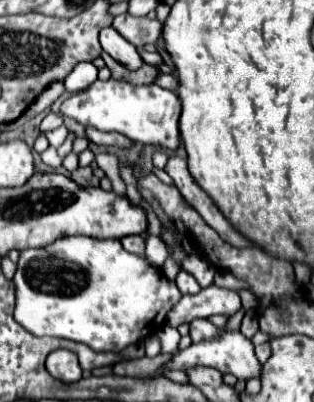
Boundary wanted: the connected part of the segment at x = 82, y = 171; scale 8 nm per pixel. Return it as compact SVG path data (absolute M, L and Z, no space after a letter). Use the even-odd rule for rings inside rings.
M79 167L77 171L71 173L71 179L75 183L79 183L81 187L97 187L99 185L99 179L93 175L91 167Z

